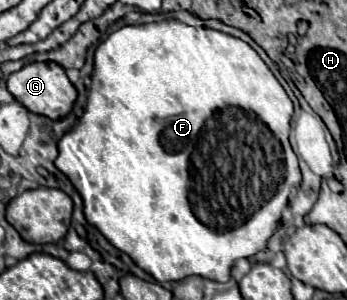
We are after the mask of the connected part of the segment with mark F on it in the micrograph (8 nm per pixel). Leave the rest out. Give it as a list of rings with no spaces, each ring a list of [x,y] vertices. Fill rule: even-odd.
[[[179,20],[123,26],[109,34],[95,50],[87,110],[81,116],[79,124],[59,140],[59,156],[55,158],[55,166],[71,180],[71,184],[81,194],[87,222],[95,226],[117,250],[129,254],[133,262],[149,272],[157,282],[163,284],[177,278],[187,278],[191,274],[227,282],[231,278],[231,266],[237,258],[249,258],[267,246],[267,240],[277,230],[281,212],[287,206],[289,192],[301,184],[297,156],[289,146],[291,114],[293,104],[287,98],[283,86],[277,82],[259,54],[243,40],[203,26],[193,28]]]

